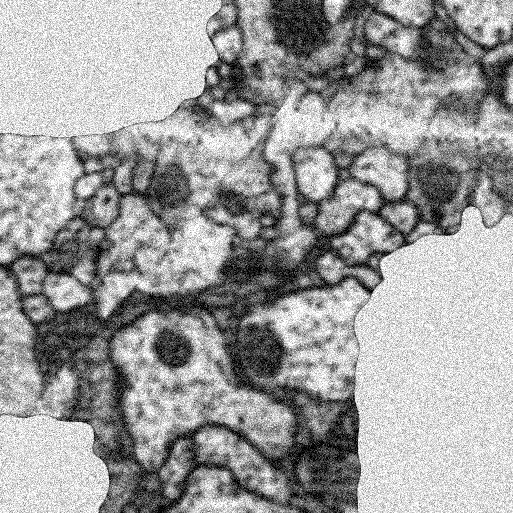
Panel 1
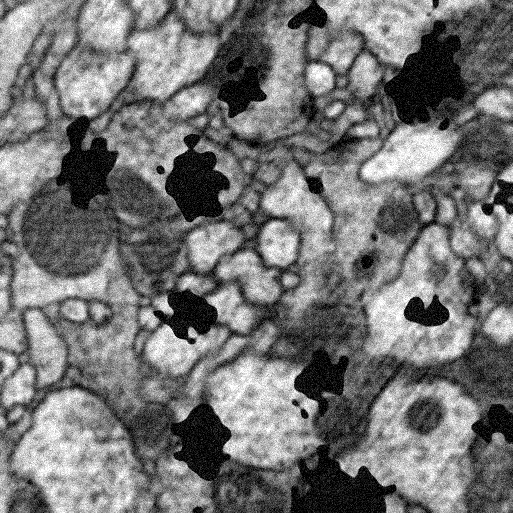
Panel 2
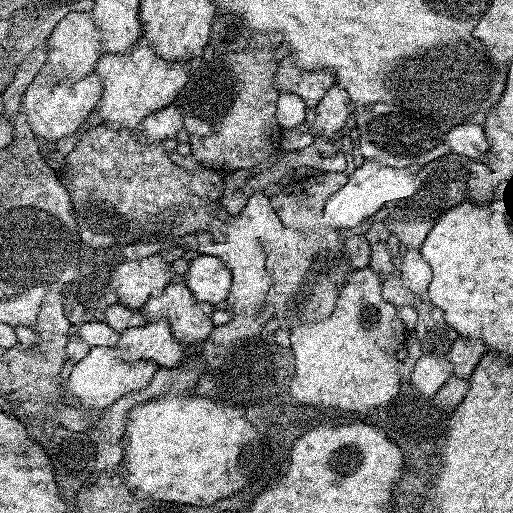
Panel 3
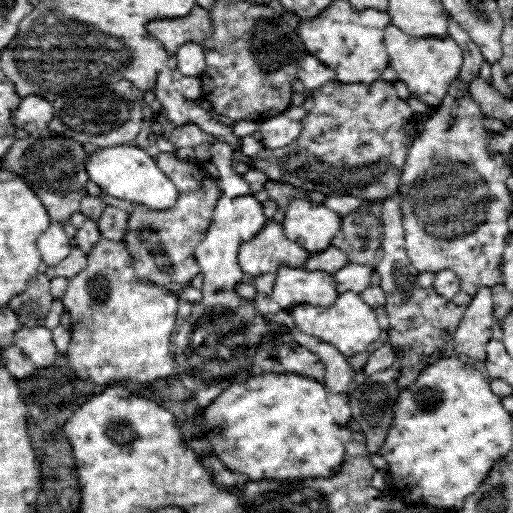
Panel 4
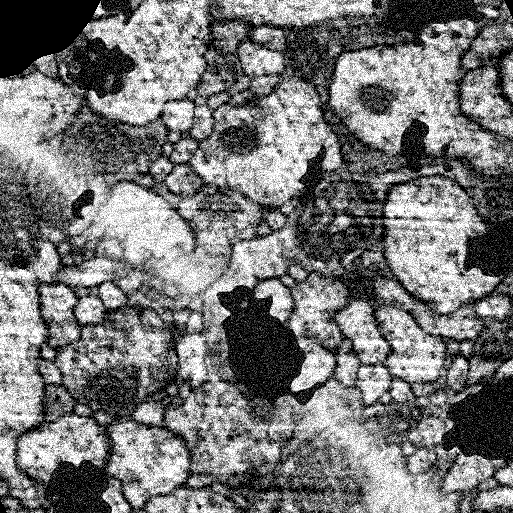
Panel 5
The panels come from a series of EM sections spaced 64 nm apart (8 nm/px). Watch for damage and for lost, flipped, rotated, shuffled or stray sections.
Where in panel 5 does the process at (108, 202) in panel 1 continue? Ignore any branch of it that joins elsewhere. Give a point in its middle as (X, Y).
(204, 119)

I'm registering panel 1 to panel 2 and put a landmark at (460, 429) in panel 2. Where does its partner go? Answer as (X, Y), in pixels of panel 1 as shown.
(139, 364)

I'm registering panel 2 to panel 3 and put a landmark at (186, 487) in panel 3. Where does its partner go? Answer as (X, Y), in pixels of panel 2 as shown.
(264, 452)

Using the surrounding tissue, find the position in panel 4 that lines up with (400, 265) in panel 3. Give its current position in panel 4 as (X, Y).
(69, 234)

